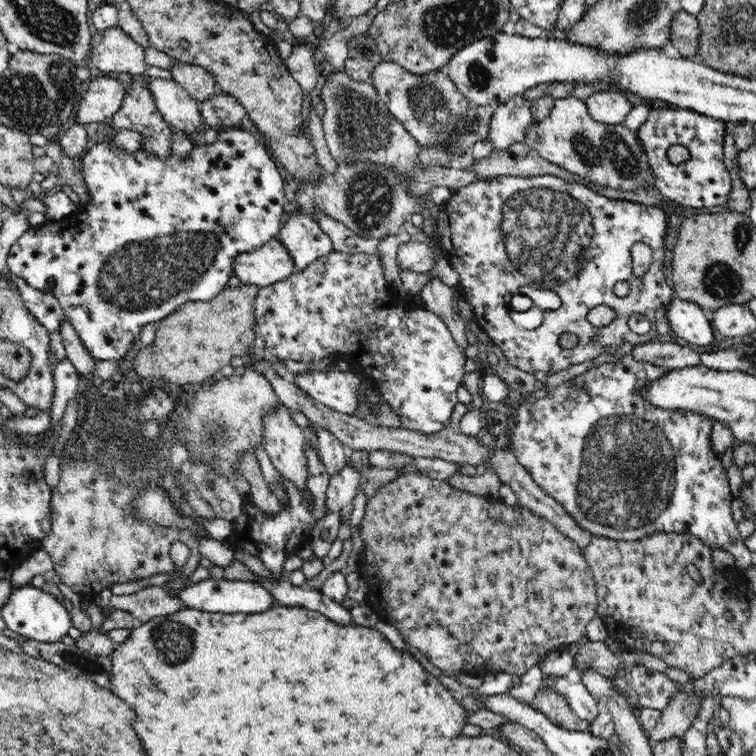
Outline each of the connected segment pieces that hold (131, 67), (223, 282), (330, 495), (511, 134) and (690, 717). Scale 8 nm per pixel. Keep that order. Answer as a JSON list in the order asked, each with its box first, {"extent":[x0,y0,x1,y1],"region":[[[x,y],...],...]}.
[{"extent":[88,26,148,75],"region":[[[118,26],[98,32],[91,41],[88,61],[107,75],[142,75],[148,68],[144,49]]]},{"extent":[6,127,285,361],"region":[[[240,127],[219,130],[218,140],[214,144],[194,147],[187,159],[176,154],[170,154],[168,158],[158,158],[155,154],[150,154],[141,149],[134,153],[126,153],[118,149],[112,143],[111,138],[107,138],[107,142],[96,144],[92,142],[88,151],[78,162],[91,200],[82,204],[81,209],[77,209],[65,221],[47,219],[37,227],[30,227],[10,248],[6,269],[23,278],[32,288],[42,292],[50,292],[58,299],[67,320],[80,335],[84,347],[92,355],[94,361],[120,360],[139,340],[140,331],[145,324],[160,322],[185,302],[209,301],[218,296],[218,293],[228,286],[228,279],[233,273],[234,259],[238,255],[262,248],[268,240],[278,236],[285,197],[282,176],[278,173],[274,160],[268,154],[268,150],[262,144],[258,144],[258,140],[247,130]]]},{"extent":[325,461,361,512],"region":[[[347,461],[344,468],[338,470],[338,474],[329,478],[325,500],[327,512],[338,512],[352,506],[352,500],[360,484],[361,473],[358,473]]]},{"extent":[488,94,532,151],"region":[[[524,94],[513,97],[506,103],[497,105],[489,122],[488,140],[496,151],[523,143],[532,122],[532,102],[524,99]]]},{"extent":[648,691,702,743],"region":[[[682,691],[677,693],[662,710],[658,724],[648,733],[652,743],[683,737],[699,713],[701,699],[702,695],[686,695]]]}]

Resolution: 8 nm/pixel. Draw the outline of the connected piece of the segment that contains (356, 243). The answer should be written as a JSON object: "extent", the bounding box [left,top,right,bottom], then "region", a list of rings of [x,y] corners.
{"extent":[316,206,382,254],"region":[[[318,206],[316,221],[331,238],[334,251],[348,254],[374,254],[377,252],[378,243],[382,238],[362,238],[338,220],[326,217]]]}

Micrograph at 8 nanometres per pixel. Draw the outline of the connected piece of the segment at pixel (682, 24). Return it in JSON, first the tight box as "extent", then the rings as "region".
{"extent":[669,9,700,58],"region":[[[681,9],[672,19],[669,42],[680,52],[682,57],[695,58],[700,31],[696,15],[688,14]]]}

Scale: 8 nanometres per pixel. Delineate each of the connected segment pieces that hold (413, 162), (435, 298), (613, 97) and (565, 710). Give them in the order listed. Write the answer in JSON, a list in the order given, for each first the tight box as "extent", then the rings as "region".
[{"extent":[321,70,484,194],"region":[[[344,70],[330,72],[325,76],[326,84],[322,87],[322,101],[326,113],[321,119],[324,135],[330,153],[339,164],[346,162],[373,162],[395,168],[407,177],[407,190],[411,194],[426,194],[436,186],[447,186],[451,190],[467,184],[484,180],[478,178],[471,169],[454,169],[430,165],[422,167],[418,160],[421,147],[419,143],[404,129],[380,100],[372,81],[358,82],[353,80]]]},{"extent":[420,278,469,356],"region":[[[432,278],[424,285],[420,295],[422,306],[426,310],[435,312],[448,325],[451,335],[465,356],[469,346],[465,332],[469,324],[464,324],[461,320],[455,301],[454,288],[446,285],[438,278]]]},{"extent":[586,89,633,124],"region":[[[615,89],[592,94],[586,101],[588,113],[602,124],[623,124],[633,105]]]},{"extent":[530,689,589,732],"region":[[[540,689],[530,705],[543,712],[554,724],[566,730],[576,732],[589,730],[589,722],[578,717],[566,699],[556,691]]]}]

